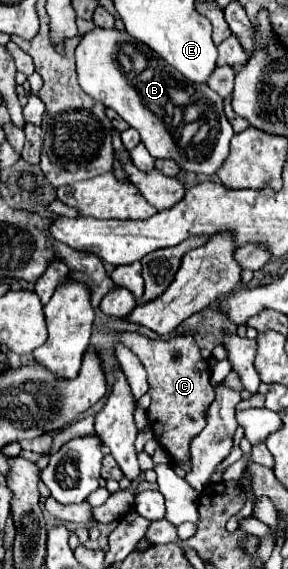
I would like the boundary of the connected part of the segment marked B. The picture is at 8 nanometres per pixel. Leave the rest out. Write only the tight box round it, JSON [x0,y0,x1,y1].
[75,28,233,174]

